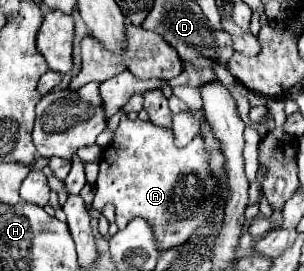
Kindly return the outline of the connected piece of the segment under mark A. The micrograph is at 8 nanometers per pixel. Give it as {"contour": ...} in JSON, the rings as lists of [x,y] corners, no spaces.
{"contour":[[[121,116],[115,138],[103,152],[99,166],[93,206],[101,210],[103,204],[111,202],[119,228],[125,228],[133,218],[145,218],[153,226],[159,252],[185,244],[207,220],[213,220],[215,208],[223,202],[219,178],[209,168],[203,132],[179,148],[173,142],[171,128]]]}

